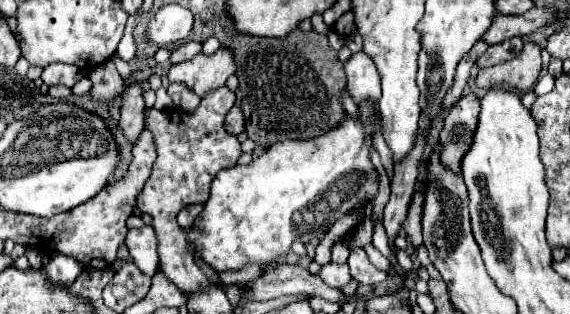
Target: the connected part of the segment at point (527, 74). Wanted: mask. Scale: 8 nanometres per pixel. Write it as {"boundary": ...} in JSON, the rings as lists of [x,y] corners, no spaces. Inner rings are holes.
{"boundary":[[[524,42],[524,48],[512,60],[482,68],[476,76],[476,84],[480,88],[490,88],[494,84],[508,84],[510,88],[528,92],[540,78],[540,70],[542,70],[540,46],[534,42]]]}

